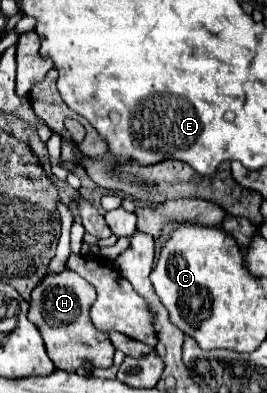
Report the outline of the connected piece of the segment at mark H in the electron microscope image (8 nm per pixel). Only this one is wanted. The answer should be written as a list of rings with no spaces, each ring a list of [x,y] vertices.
[[[63,270],[57,276],[49,276],[45,278],[33,292],[29,298],[29,320],[39,328],[47,354],[53,360],[57,370],[65,370],[65,372],[77,372],[81,368],[85,368],[85,364],[93,364],[93,368],[109,368],[113,364],[113,354],[115,348],[109,342],[105,332],[99,332],[97,328],[93,328],[91,320],[89,320],[89,306],[95,300],[95,288],[83,280],[79,274],[71,272],[71,270]]]

